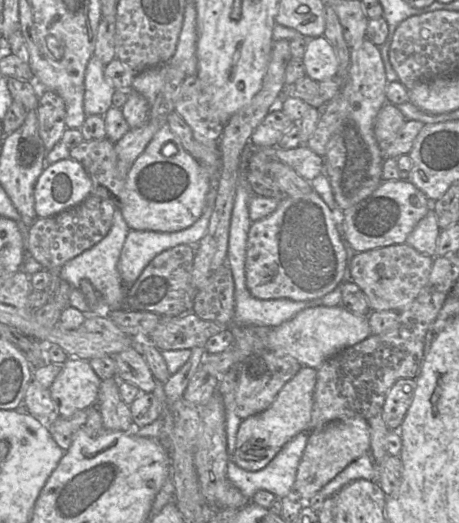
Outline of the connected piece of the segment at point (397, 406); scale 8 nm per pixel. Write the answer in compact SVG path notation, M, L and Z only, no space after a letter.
M398 379L388 391L383 408L382 418L391 431L398 431L413 401L416 379Z

